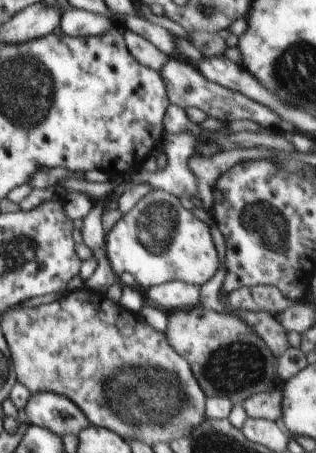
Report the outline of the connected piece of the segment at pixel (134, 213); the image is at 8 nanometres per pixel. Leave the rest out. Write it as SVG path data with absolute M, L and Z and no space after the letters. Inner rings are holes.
M164 190L149 191L142 196L133 210L112 226L107 233L105 245L106 255L115 276L119 279L123 272L129 272L143 288L171 281L183 281L201 287L219 270L219 256L211 237L210 226L197 219L191 210L185 209L175 195Z

